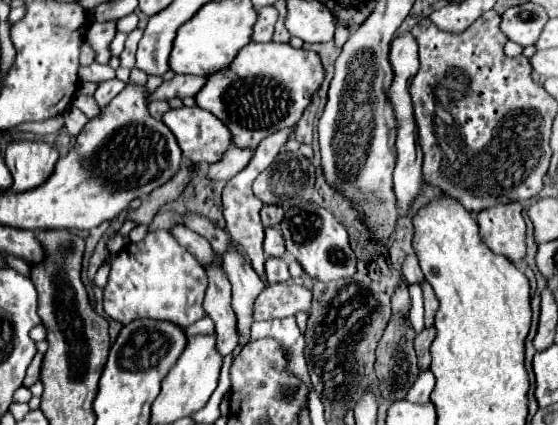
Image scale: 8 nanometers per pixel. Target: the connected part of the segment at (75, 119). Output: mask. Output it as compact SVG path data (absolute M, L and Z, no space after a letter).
M70 107L66 113L64 113L64 125L68 129L70 135L78 135L82 131L82 127L88 123L88 117L78 109L78 107Z

